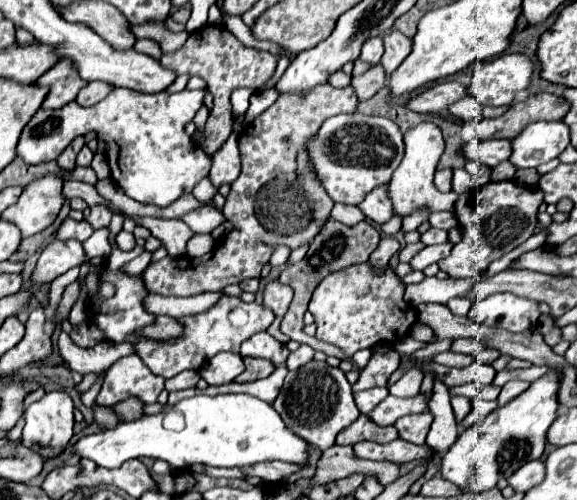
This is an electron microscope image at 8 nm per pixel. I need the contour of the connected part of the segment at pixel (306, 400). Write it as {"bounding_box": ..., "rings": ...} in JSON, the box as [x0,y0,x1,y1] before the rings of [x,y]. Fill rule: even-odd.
{"bounding_box":[273,360,361,450],"rings":[[[311,360],[299,370],[287,374],[285,384],[273,402],[273,408],[279,412],[283,422],[299,434],[309,444],[319,450],[327,450],[335,444],[335,438],[361,414],[353,402],[351,384],[339,368],[331,368],[327,362]]]}

